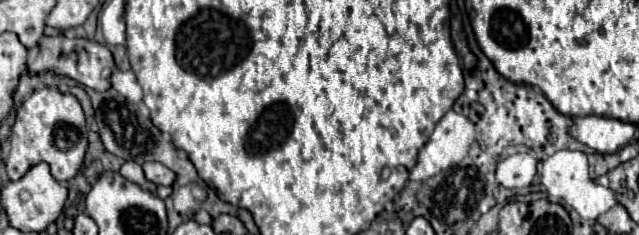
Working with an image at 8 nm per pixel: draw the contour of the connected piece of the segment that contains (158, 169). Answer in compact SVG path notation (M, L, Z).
M147 162L143 164L143 172L147 176L147 180L155 182L155 184L163 184L163 186L171 186L175 182L175 172L169 170L165 164L161 162Z

